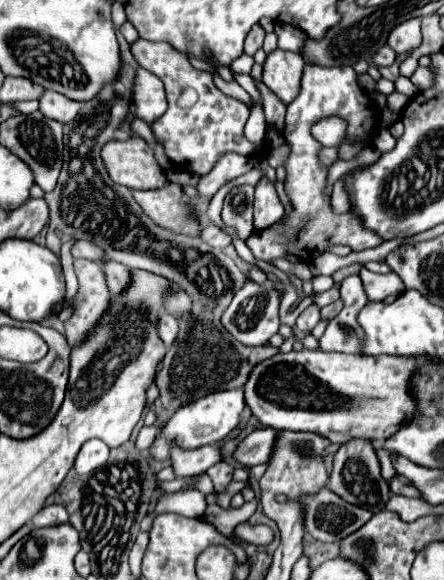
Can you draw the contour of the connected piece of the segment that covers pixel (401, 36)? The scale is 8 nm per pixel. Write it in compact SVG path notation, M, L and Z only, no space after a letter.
M415 18L415 20L407 20L405 24L399 24L387 44L391 44L391 48L395 48L397 54L403 54L403 52L413 52L421 46L421 20Z

